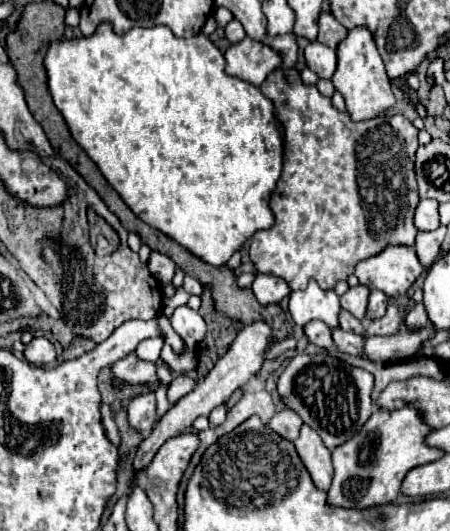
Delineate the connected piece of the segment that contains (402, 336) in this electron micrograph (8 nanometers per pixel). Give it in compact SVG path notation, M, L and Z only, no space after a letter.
M406 325L400 327L400 333L390 337L366 337L364 345L364 357L370 361L384 361L384 363L396 363L406 361L416 355L420 345L434 335L432 325L410 333Z

